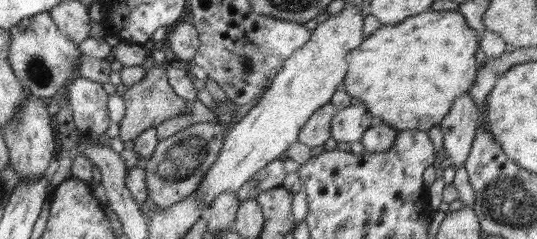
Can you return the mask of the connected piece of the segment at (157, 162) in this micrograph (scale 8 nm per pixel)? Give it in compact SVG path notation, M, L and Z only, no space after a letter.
M201 122L184 128L165 140L160 140L151 158L147 159L144 169L149 200L153 200L159 208L171 206L197 190L202 178L218 157L225 134L226 128L221 124Z

